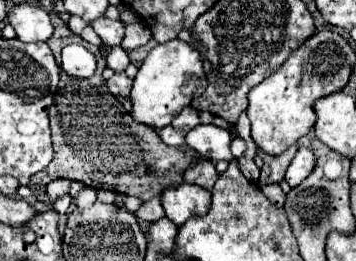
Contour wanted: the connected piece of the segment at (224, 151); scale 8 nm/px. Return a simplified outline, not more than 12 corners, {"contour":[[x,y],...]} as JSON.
{"contour":[[197,125],[185,143],[209,161],[233,161],[231,135]]}

